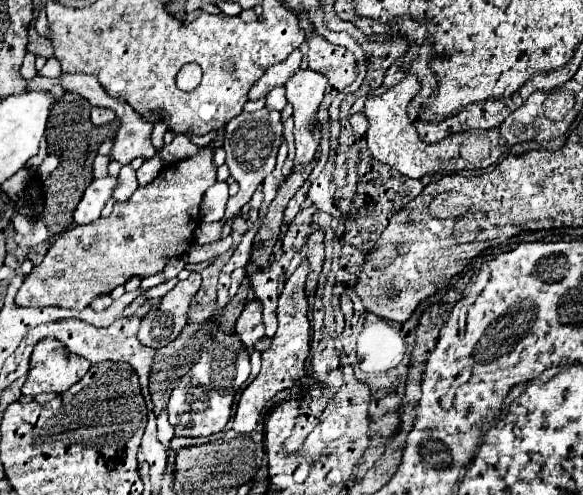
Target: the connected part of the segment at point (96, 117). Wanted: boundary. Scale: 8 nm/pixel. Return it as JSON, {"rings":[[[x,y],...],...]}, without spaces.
{"rings":[[[93,108],[91,110],[91,122],[95,124],[95,126],[99,126],[99,124],[107,124],[107,122],[111,122],[115,118],[115,112],[113,110],[103,110],[103,108]]]}

